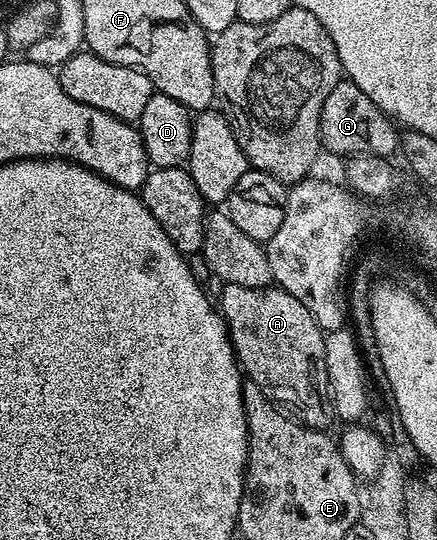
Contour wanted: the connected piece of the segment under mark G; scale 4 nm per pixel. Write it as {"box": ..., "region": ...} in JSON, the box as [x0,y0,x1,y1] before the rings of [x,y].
{"box":[321,78,399,158],"region":[[[348,78],[341,79],[340,82],[338,82],[336,86],[333,87],[331,94],[327,94],[327,102],[323,106],[323,114],[321,115],[321,142],[326,153],[334,152],[338,158],[354,156],[360,152],[370,152],[376,156],[383,156],[386,158],[392,157],[392,152],[394,151],[396,153],[399,148],[399,136],[397,132],[393,133],[393,128],[395,129],[394,121],[390,119],[390,117],[386,116],[385,113],[381,111],[379,106],[375,106],[375,102],[371,102],[371,98],[367,98],[367,94],[363,94],[363,90],[359,90],[359,86],[355,86],[352,80]]]}

